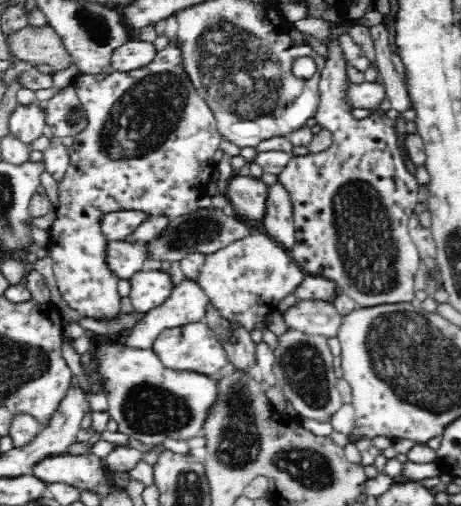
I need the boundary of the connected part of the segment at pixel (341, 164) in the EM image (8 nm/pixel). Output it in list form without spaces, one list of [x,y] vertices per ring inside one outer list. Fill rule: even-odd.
[[[342,23],[333,24],[331,41],[327,45],[329,57],[321,71],[320,100],[315,119],[330,130],[333,143],[319,153],[294,156],[278,175],[278,181],[287,190],[292,201],[295,243],[289,254],[296,264],[311,276],[322,276],[336,283],[340,293],[349,296],[359,308],[392,303],[413,302],[413,279],[421,265],[420,255],[408,232],[408,219],[418,203],[418,183],[408,170],[399,149],[393,125],[387,125],[379,114],[355,119],[348,101],[351,82],[347,77],[347,60],[341,48]]]

